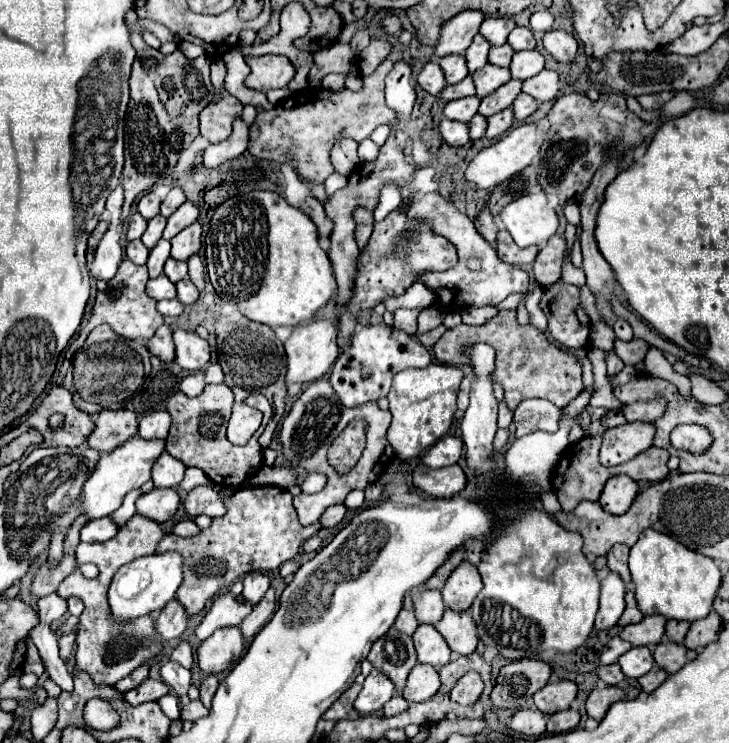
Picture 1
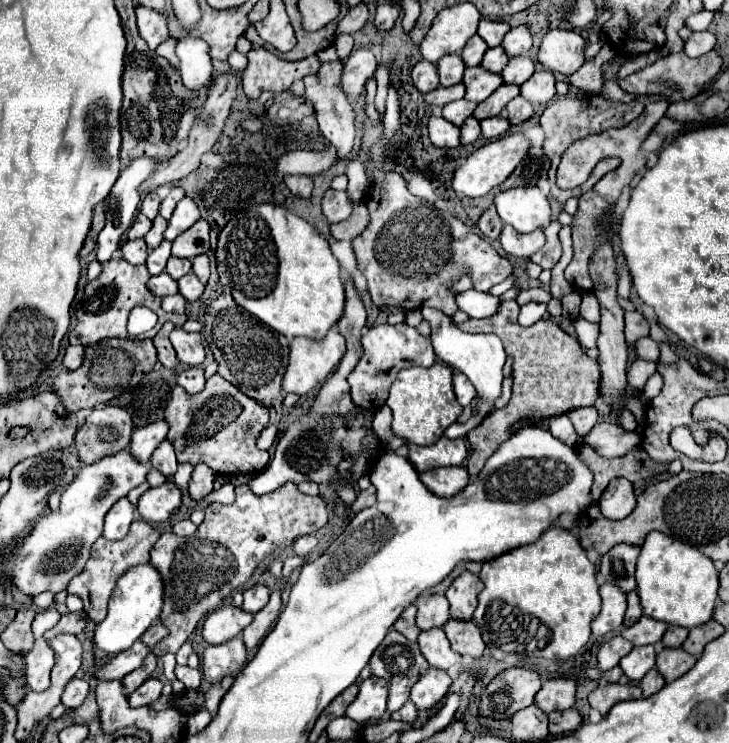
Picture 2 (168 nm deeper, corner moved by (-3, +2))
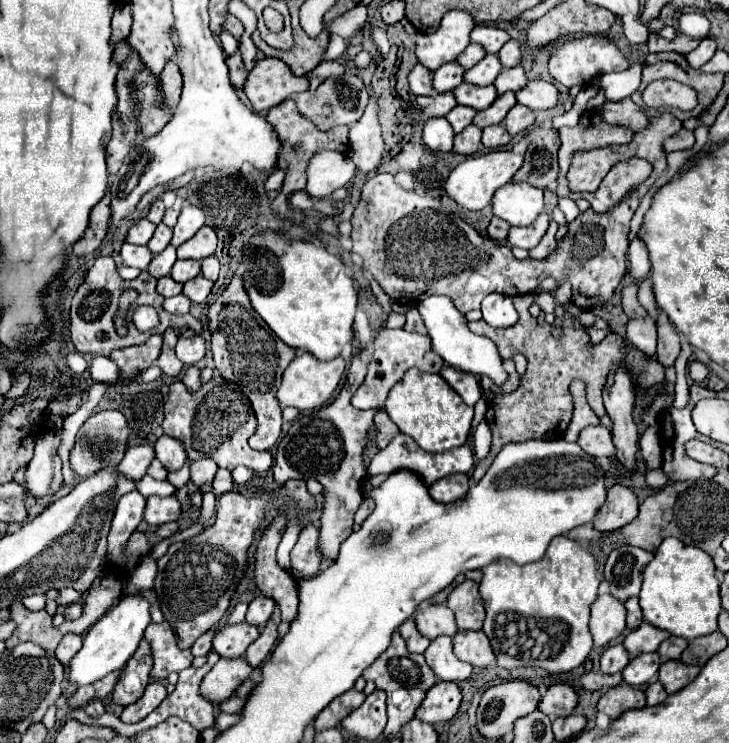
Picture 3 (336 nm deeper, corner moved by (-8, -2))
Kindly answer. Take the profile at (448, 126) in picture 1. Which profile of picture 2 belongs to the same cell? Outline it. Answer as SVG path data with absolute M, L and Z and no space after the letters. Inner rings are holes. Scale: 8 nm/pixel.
M431 116L427 128L429 128L429 140L437 148L455 148L461 144L459 142L461 130L441 116Z

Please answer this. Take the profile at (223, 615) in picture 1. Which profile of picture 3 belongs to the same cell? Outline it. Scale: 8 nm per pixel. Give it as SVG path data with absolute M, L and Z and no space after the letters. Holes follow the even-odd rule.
M248 622L234 626L222 626L214 636L214 650L224 658L238 658L258 638L258 628Z

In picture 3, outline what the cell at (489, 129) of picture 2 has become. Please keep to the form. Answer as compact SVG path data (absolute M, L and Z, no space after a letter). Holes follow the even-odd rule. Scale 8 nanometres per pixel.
M504 124L488 126L482 130L482 144L486 148L500 148L500 146L506 146L510 140L512 140L512 136L508 134Z

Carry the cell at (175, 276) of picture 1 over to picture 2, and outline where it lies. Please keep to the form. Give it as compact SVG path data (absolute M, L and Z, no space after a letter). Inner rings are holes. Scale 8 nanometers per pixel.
M171 256L171 258L169 258L169 262L167 262L167 268L165 268L165 272L167 272L171 278L179 280L179 278L181 278L181 276L185 276L187 272L191 272L191 260L185 260L185 258L175 258L175 256Z

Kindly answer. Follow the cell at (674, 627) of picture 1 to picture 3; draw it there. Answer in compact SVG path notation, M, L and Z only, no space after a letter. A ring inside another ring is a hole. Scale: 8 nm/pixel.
M670 636L668 640L664 640L658 648L658 654L662 660L678 660L680 654L684 652L684 648L688 646L688 642L680 636Z

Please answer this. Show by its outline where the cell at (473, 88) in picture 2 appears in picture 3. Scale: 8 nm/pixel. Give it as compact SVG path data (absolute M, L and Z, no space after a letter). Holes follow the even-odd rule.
M462 82L452 92L454 92L458 104L464 104L464 106L470 106L470 108L476 108L476 110L488 108L498 96L494 86L472 86L468 82Z

